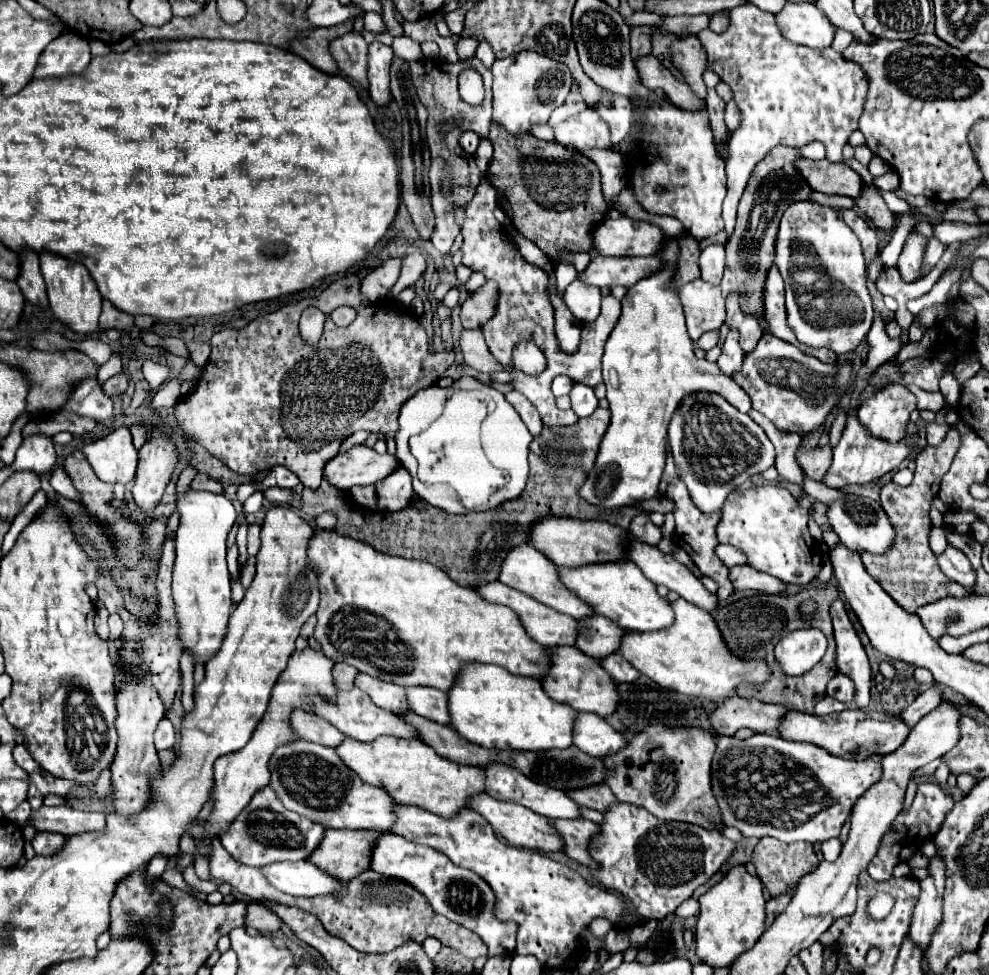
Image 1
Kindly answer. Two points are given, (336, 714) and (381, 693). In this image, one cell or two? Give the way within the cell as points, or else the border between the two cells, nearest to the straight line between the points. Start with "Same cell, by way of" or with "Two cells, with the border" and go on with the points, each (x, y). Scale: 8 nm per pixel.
Two cells, with the border (355, 686), (365, 691), (376, 705), (396, 715), (402, 715)

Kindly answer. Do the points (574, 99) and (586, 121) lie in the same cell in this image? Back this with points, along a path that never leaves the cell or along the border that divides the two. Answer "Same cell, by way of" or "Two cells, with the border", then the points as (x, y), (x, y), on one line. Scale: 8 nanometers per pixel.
Two cells, with the border (553, 128), (553, 126), (560, 124), (562, 121), (568, 119), (568, 117), (577, 115), (578, 113), (581, 113), (582, 111), (585, 111), (589, 108)

